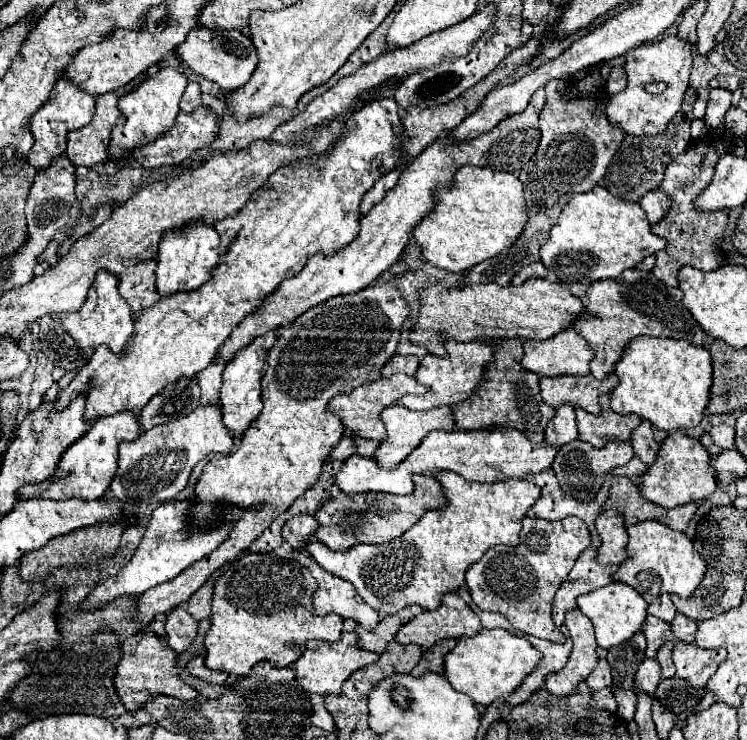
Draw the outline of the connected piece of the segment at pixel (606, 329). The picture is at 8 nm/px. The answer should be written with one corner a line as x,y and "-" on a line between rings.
627,269
615,279
599,279
589,285
585,293
585,309
591,317
577,319
573,329
587,339
589,347
593,347
593,363
591,375
595,379
603,379
613,371
613,365
619,361
623,347
637,335
653,335
653,337
673,337
687,339
693,345
705,345
707,335
697,325
689,309
681,303
681,289
667,287
655,275
639,269

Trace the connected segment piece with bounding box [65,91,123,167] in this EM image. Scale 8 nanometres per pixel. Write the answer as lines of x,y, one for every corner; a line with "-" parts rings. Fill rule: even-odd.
113,91
97,97
97,111
93,121
67,135
67,157
75,167
95,167
109,159
111,131
119,121
117,99
123,91

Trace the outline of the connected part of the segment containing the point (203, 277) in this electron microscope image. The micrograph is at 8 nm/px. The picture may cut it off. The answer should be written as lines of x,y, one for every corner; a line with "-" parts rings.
197,219
197,223
191,223
189,227
181,227
179,233
169,231
169,235
165,235
165,239
161,239
161,247
157,253
157,271
155,271
157,273
157,289
161,295
197,289
199,285
203,285
211,277
211,269
217,263
219,263
219,235
213,225
201,223
201,219

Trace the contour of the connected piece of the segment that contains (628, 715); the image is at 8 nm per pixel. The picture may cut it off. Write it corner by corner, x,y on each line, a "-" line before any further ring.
611,685
611,691
619,703
619,715
623,719
633,719
633,713
635,713
635,703
637,703
637,697
631,689
619,689
617,685

